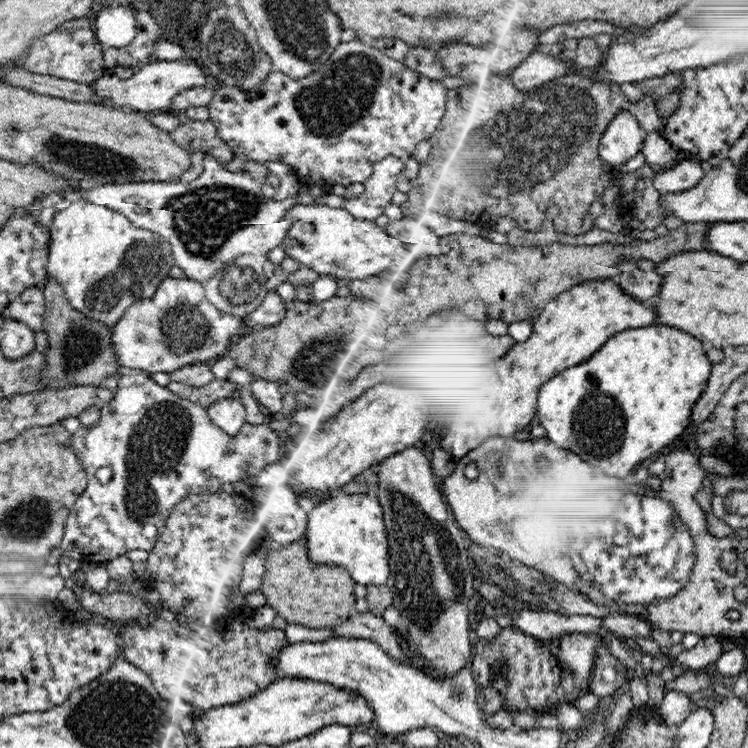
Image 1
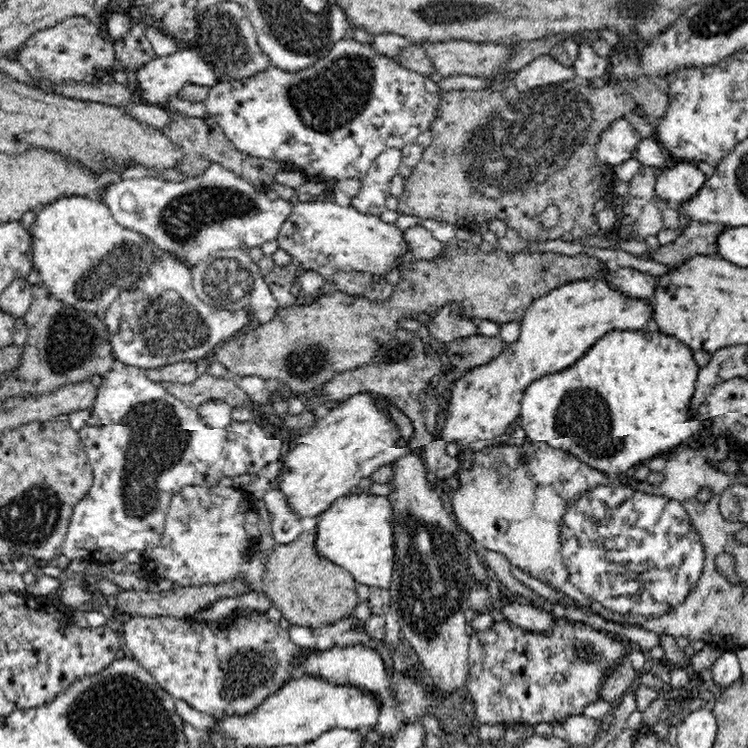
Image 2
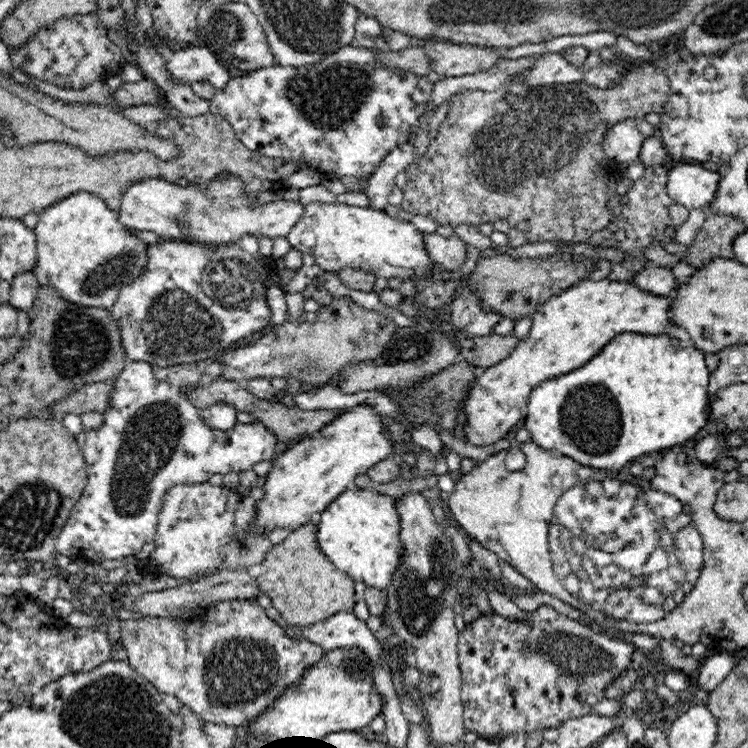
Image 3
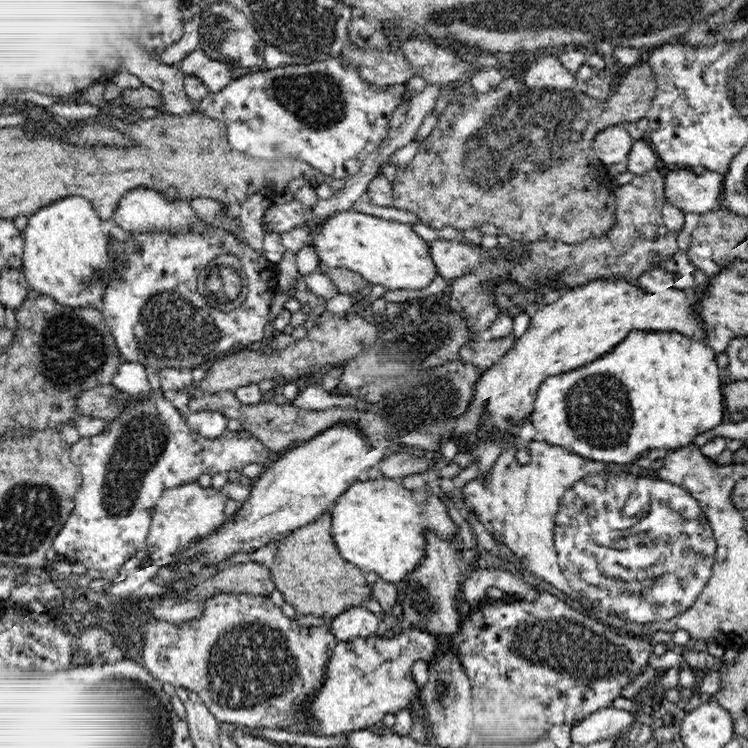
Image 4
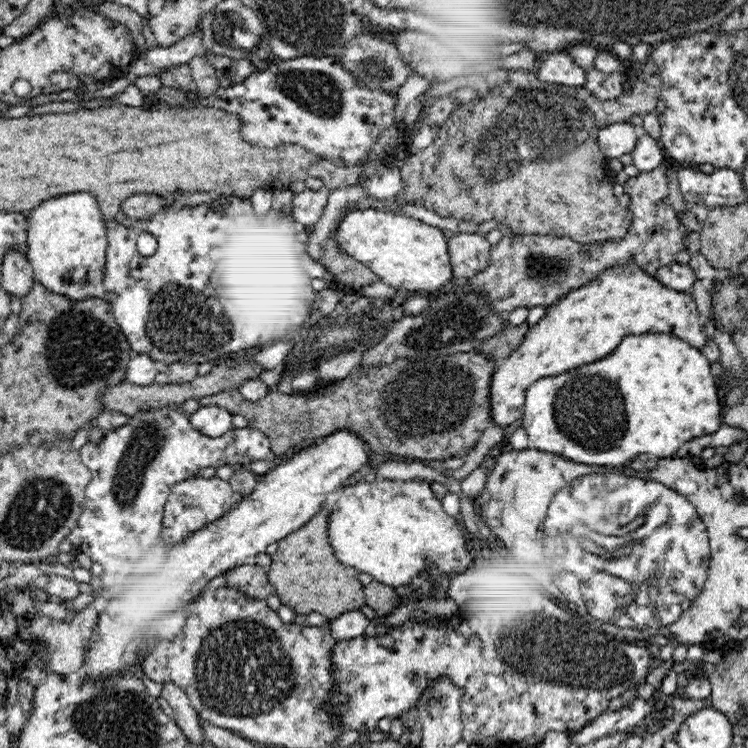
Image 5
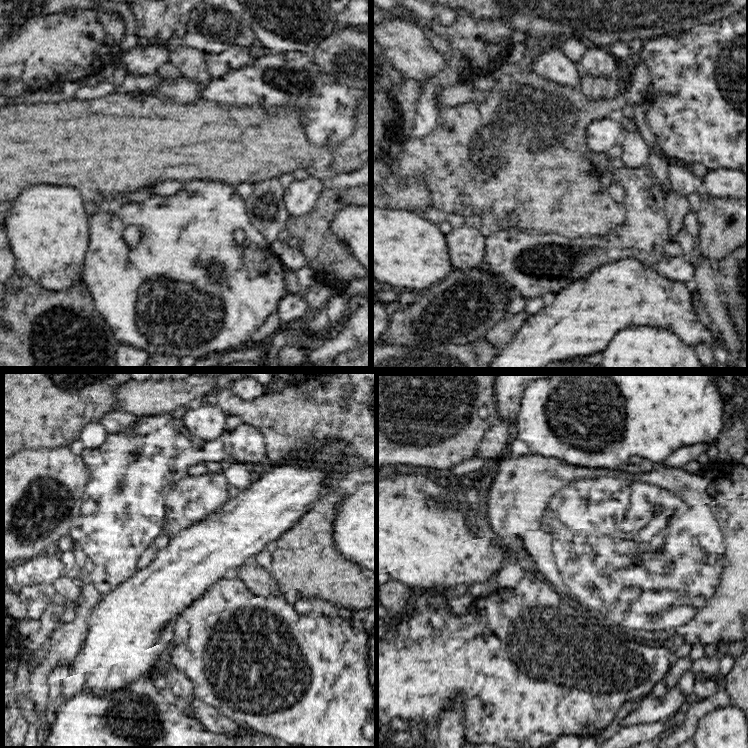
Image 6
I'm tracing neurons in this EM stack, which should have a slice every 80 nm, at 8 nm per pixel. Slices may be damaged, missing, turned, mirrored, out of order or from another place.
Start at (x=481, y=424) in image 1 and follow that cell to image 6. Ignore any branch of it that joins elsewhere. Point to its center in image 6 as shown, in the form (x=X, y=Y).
(x=585, y=316)

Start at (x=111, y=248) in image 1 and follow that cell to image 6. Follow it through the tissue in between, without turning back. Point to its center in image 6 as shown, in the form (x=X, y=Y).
(x=48, y=227)

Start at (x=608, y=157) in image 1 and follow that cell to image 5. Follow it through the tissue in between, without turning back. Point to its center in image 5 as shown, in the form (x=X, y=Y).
(x=618, y=140)

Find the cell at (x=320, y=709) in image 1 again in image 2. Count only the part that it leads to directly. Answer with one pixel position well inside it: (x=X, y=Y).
(x=300, y=710)

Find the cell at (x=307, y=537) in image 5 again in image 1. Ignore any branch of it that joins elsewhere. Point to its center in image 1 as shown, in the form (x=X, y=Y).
(x=319, y=597)

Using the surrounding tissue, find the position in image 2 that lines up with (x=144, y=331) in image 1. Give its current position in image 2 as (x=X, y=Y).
(x=132, y=327)

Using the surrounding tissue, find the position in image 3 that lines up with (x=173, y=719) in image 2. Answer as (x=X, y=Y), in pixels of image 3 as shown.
(x=166, y=719)

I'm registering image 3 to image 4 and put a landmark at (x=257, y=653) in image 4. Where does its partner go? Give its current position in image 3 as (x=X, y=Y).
(x=249, y=657)

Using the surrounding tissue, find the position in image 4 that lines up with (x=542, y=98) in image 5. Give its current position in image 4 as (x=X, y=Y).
(x=534, y=102)

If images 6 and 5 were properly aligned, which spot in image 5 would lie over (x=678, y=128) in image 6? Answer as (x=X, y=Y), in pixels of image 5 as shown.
(x=688, y=133)

